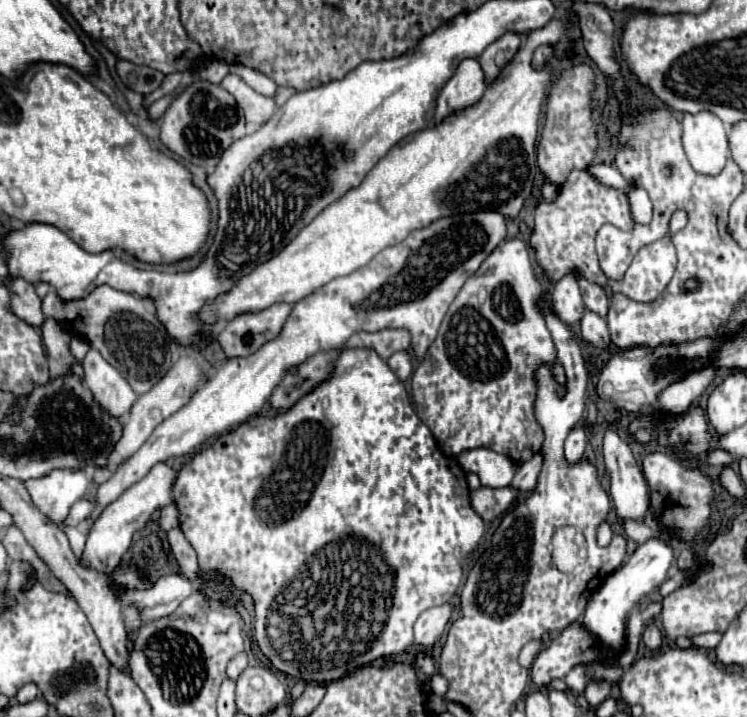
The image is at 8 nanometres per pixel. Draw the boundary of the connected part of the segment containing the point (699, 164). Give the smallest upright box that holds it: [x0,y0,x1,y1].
[682,111,730,177]

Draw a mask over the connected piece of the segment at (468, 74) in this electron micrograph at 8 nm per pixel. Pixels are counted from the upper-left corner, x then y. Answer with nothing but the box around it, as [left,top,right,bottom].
[436,59,486,121]

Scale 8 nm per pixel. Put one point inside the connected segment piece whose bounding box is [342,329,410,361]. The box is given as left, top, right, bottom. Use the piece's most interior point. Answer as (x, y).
(387, 342)

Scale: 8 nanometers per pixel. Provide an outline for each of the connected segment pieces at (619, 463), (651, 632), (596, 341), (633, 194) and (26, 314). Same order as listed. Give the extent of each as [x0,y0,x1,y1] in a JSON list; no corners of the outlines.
[[604,427,650,521],[642,625,662,651],[580,311,610,349],[628,187,652,223],[10,277,46,329]]

